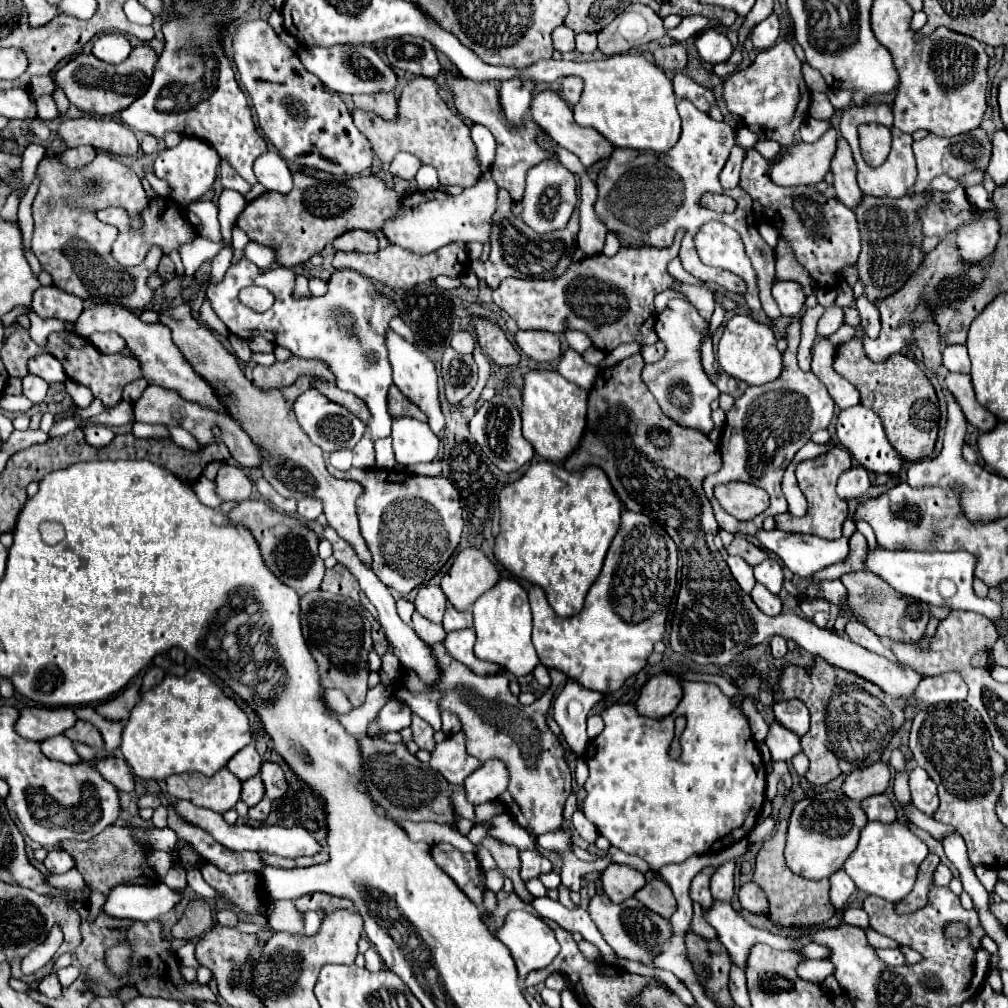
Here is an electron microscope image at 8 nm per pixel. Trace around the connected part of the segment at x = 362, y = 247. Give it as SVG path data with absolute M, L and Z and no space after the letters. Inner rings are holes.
M352 230L342 234L340 238L336 238L334 242L336 250L342 252L362 252L362 254L372 254L378 252L378 238L374 232L366 232L366 230Z

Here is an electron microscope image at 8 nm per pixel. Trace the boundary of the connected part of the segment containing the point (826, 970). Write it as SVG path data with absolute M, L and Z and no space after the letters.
M808 960L798 966L798 974L804 980L814 980L814 982L824 982L828 976L834 974L834 964L830 960Z

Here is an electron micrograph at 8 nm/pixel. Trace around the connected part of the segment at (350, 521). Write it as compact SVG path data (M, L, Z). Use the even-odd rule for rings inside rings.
M179 304L165 307L160 311L160 322L168 324L172 333L172 342L180 348L182 356L192 364L198 376L208 380L212 384L212 390L216 396L220 396L220 402L228 410L228 414L238 422L238 426L260 444L260 452L264 452L264 464L260 464L262 476L272 484L272 488L282 494L284 498L302 500L304 496L316 496L324 502L324 514L328 518L328 524L344 538L348 540L358 558L364 564L372 562L372 556L364 544L364 538L360 536L358 518L356 518L356 498L362 494L362 486L356 482L338 480L332 474L326 472L322 450L314 446L308 436L304 436L302 428L296 422L296 416L292 412L294 400L310 388L312 376L300 376L292 386L270 390L270 396L258 396L258 392L250 390L250 384L236 384L236 356L230 354L222 342L214 336L214 332L200 322L196 322L190 314L188 304Z

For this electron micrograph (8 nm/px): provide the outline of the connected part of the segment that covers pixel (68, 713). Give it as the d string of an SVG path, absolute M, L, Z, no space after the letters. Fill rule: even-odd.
M24 708L16 722L16 732L28 740L42 742L66 732L76 720L72 708Z

